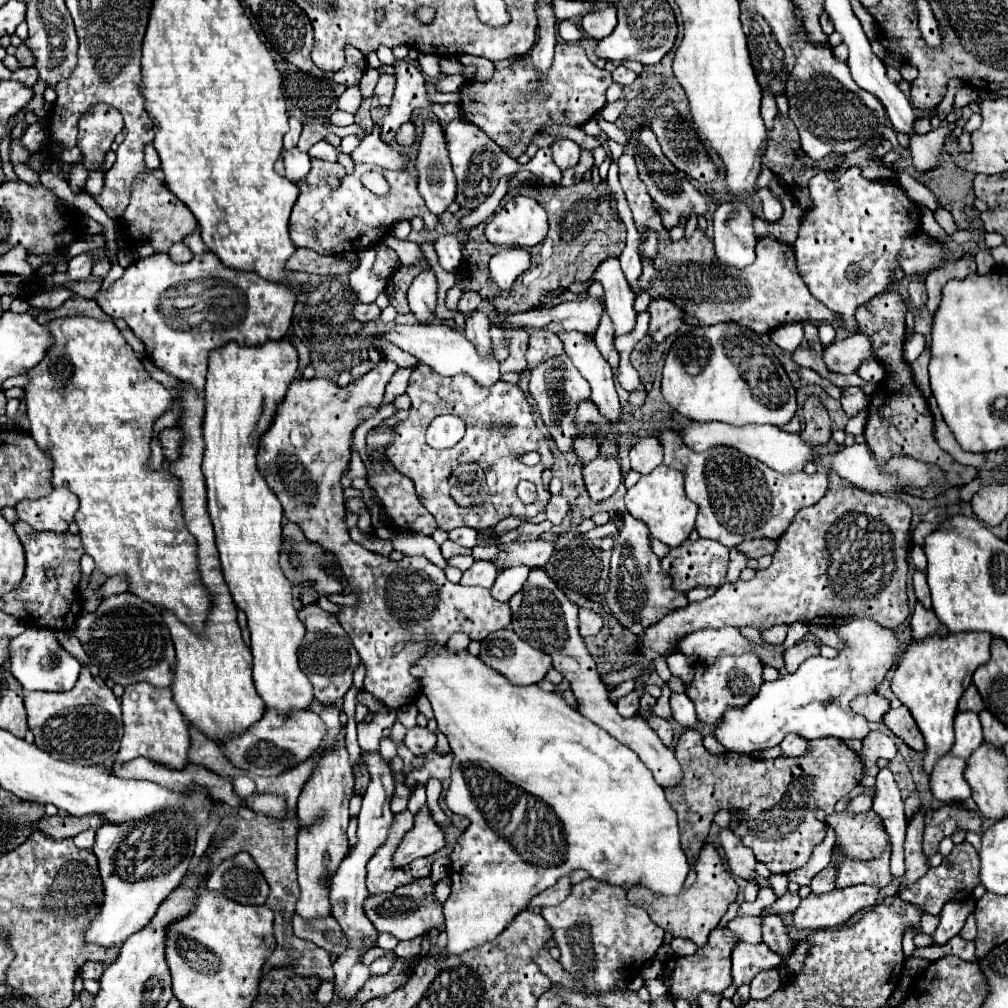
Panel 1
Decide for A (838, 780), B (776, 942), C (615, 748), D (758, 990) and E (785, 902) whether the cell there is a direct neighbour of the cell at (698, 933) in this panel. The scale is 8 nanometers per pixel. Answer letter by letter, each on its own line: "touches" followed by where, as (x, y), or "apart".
A: touches (699, 852)
B: apart
C: touches (654, 892)
D: apart
E: apart

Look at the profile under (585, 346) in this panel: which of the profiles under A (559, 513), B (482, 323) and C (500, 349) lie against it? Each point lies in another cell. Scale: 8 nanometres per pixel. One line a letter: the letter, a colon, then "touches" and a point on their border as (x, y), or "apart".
A: apart
B: apart
C: apart

